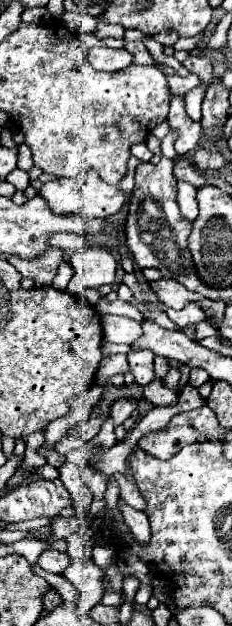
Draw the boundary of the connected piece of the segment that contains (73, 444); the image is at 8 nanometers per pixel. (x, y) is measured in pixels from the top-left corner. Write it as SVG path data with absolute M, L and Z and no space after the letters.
M68 435L59 441L55 446L54 450L59 454L65 456L65 454L71 450L80 448L84 445L84 441L80 437Z

